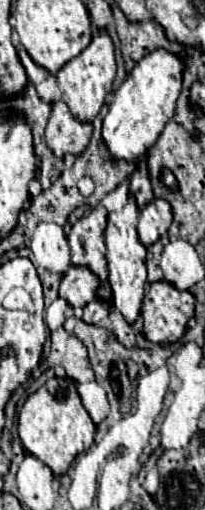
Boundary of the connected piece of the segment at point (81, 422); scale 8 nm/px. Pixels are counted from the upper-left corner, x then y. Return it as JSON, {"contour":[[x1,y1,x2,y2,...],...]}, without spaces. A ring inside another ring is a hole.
{"contour":[[58,379,56,393,50,393,44,385,26,399,18,415,18,433,26,451,44,459,54,475,64,475,74,457,94,443,96,425,80,401,76,383,72,379]]}

